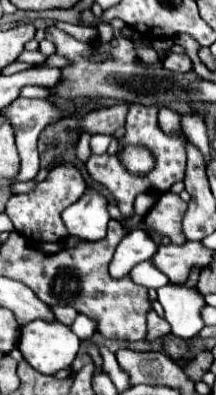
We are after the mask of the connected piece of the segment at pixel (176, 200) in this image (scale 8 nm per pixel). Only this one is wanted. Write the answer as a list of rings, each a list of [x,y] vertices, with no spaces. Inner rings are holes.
[[[164,192],[158,198],[158,204],[150,210],[150,214],[144,218],[144,222],[152,228],[154,238],[168,236],[172,244],[184,244],[186,238],[182,234],[182,218],[186,212],[186,202],[172,192]]]

